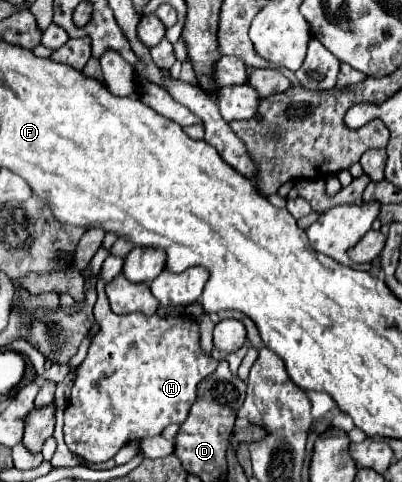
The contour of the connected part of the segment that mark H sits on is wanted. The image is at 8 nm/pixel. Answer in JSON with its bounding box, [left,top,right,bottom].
[63,273,217,463]

